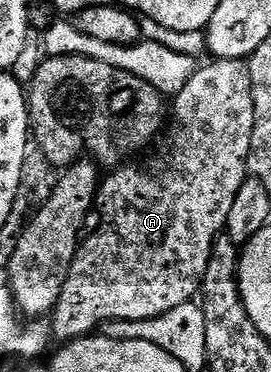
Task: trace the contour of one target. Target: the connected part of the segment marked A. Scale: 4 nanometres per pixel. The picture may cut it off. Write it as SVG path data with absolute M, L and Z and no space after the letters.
M220 58L209 62L208 66L200 65L185 88L174 96L175 123L172 124L171 131L169 126L162 135L155 158L144 157L139 160L144 162L124 164L112 169L108 173L111 175L102 179L97 195L97 214L99 210L103 223L96 234L88 233L82 239L71 271L67 273L67 282L63 285L59 303L53 311L53 334L56 339L60 338L60 343L66 344L73 338L90 335L95 325L96 329L100 324L111 322L115 318L125 317L130 322L156 318L192 301L200 293L211 249L215 239L224 233L227 217L233 209L233 206L225 208L225 202L234 201L233 190L209 188L209 184L195 180L195 174L199 174L199 162L193 162L197 160L195 142L199 142L199 134L203 136L207 132L239 130L245 136L245 132L253 128L250 65L237 59Z

